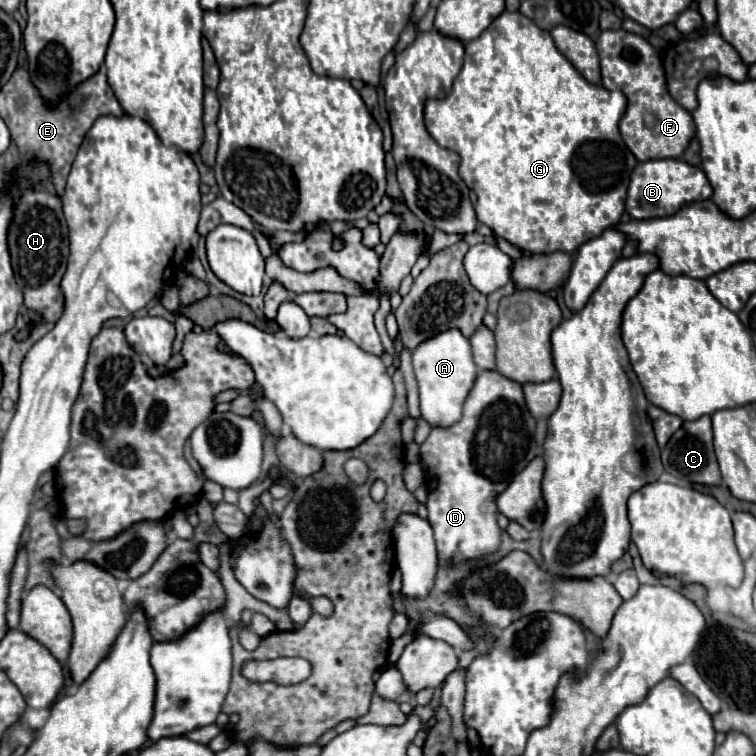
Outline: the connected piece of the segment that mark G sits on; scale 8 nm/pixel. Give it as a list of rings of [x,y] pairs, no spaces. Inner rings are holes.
[[[502,12],[478,38],[466,42],[466,56],[464,56],[464,66],[460,74],[456,76],[452,90],[444,98],[436,100],[426,100],[424,106],[424,120],[430,136],[446,150],[452,150],[460,156],[460,168],[458,174],[464,180],[464,184],[476,192],[478,202],[474,204],[478,222],[486,224],[492,228],[494,236],[508,240],[510,244],[518,246],[524,252],[532,254],[554,254],[554,252],[566,252],[572,254],[582,246],[582,242],[588,242],[592,238],[598,238],[602,230],[616,226],[620,222],[620,216],[624,212],[624,202],[626,202],[626,190],[628,190],[628,180],[630,172],[636,164],[634,154],[626,148],[618,122],[626,110],[626,96],[620,90],[608,92],[604,86],[590,84],[582,78],[582,74],[560,54],[556,48],[552,36],[538,28],[530,18],[526,18],[522,12]]]

